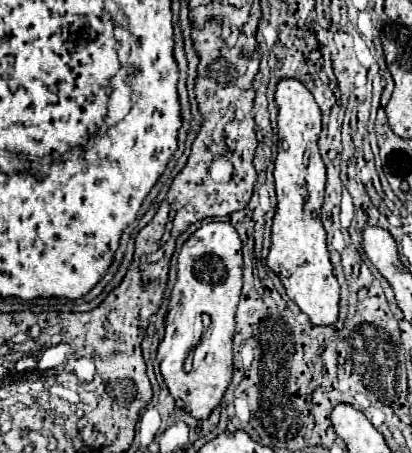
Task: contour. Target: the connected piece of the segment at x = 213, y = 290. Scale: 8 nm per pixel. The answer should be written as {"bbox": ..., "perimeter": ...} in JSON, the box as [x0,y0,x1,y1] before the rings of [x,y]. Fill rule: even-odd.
{"bbox":[158,222,242,420],"perimeter":[[[208,222],[200,226],[182,246],[178,256],[178,280],[174,284],[166,334],[158,346],[158,360],[164,382],[182,410],[198,420],[206,420],[220,404],[232,378],[232,336],[234,316],[242,290],[242,242],[228,222]],[[202,314],[210,314],[210,336],[202,336]],[[192,336],[202,336],[194,348],[194,368],[184,372],[184,360],[192,350]]]}

